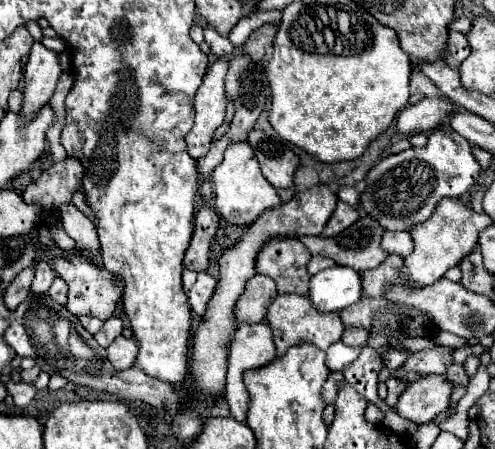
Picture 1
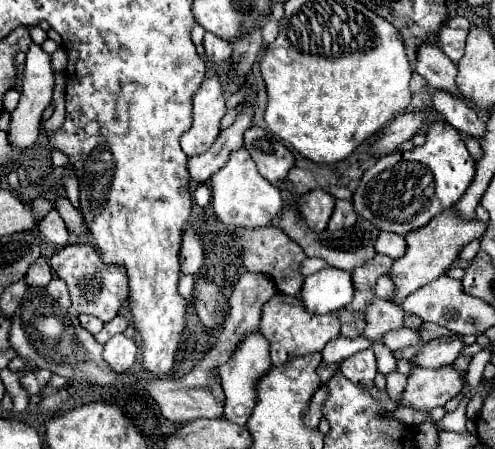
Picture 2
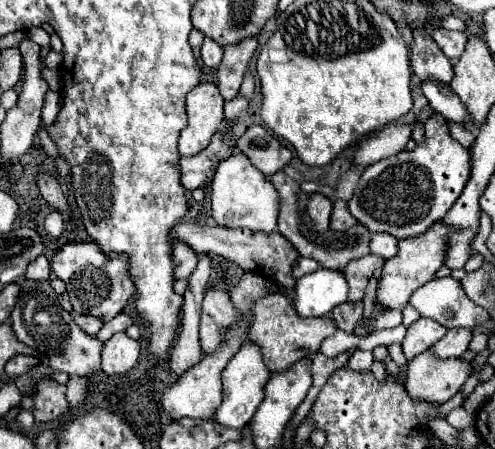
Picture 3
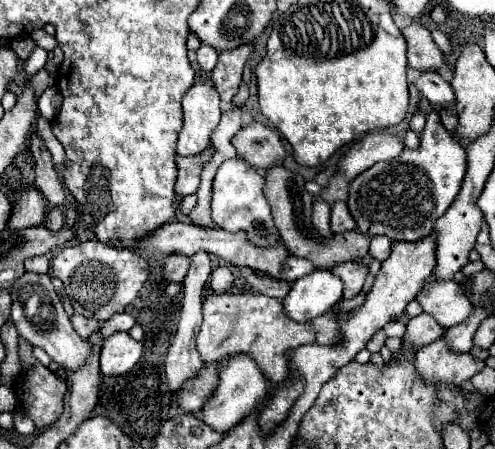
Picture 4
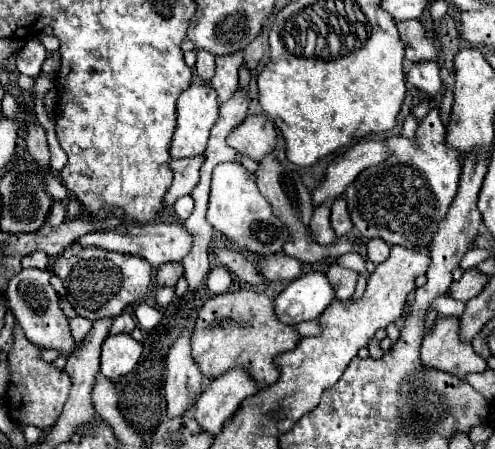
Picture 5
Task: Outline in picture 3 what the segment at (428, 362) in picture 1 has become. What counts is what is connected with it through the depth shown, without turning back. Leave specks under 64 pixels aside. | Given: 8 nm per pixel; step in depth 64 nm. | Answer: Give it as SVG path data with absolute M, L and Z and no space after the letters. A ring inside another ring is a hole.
M448 330L448 334L438 340L434 346L430 346L430 352L434 354L434 358L438 360L446 360L446 358L458 358L466 352L468 344L470 344L472 334L462 330Z

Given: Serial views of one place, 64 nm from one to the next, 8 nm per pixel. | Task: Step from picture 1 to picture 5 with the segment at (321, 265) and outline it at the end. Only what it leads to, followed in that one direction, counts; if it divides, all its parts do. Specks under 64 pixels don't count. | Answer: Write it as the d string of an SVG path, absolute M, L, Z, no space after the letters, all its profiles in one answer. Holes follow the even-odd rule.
M278 252L272 258L266 258L260 266L260 274L268 280L280 280L280 282L292 282L302 274L302 262L286 256L284 252Z

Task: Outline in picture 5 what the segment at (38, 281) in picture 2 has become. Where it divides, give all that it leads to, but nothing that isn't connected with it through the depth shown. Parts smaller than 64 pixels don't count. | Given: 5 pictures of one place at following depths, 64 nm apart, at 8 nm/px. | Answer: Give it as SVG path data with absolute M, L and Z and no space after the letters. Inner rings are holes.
M34 252L32 256L24 256L22 268L38 268L38 270L46 270L46 268L48 268L48 256L46 256L44 252Z

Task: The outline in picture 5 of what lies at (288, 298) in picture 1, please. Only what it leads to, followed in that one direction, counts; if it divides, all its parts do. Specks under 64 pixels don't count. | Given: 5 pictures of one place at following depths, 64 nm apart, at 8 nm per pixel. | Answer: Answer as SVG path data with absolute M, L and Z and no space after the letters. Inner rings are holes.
M232 290L212 296L198 314L198 326L192 334L192 356L208 378L216 378L228 368L244 366L260 386L270 386L280 378L274 358L296 348L302 336L290 324L276 318L274 300L252 290Z

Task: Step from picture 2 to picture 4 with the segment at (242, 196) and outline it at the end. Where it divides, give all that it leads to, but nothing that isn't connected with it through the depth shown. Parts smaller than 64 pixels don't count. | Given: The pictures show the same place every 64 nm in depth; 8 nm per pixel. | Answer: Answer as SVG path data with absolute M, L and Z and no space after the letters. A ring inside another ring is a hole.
M236 156L226 160L216 176L214 176L214 186L212 186L212 220L216 226L228 232L238 232L244 230L248 232L252 242L258 242L260 246L276 244L280 240L278 230L274 226L274 216L270 210L270 204L264 194L266 178L258 174L244 158Z

